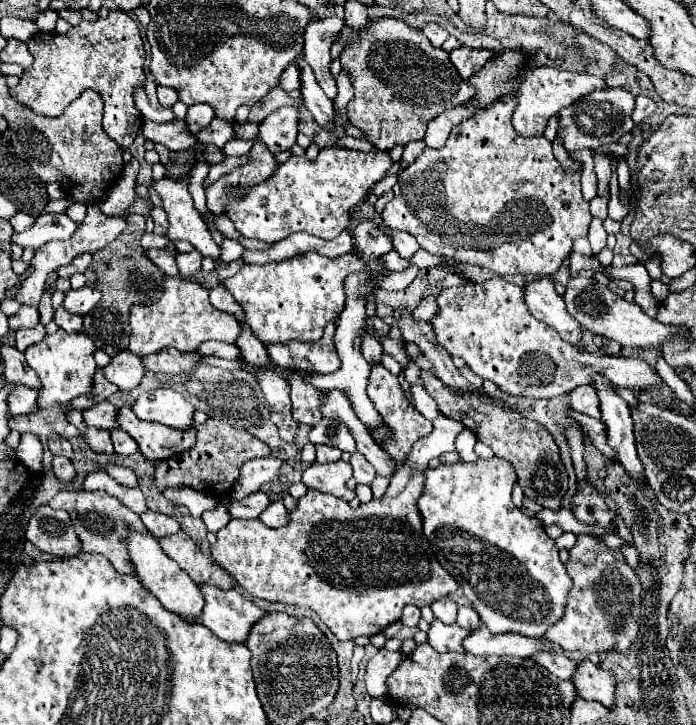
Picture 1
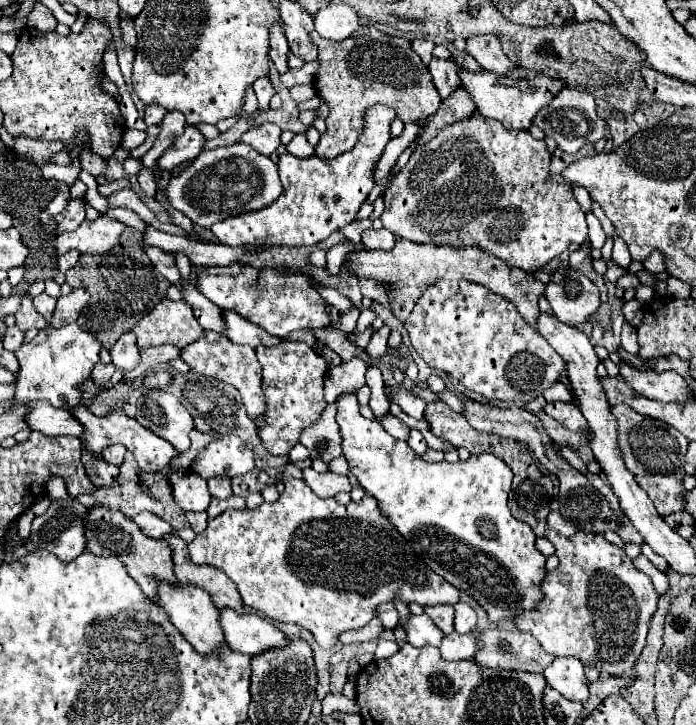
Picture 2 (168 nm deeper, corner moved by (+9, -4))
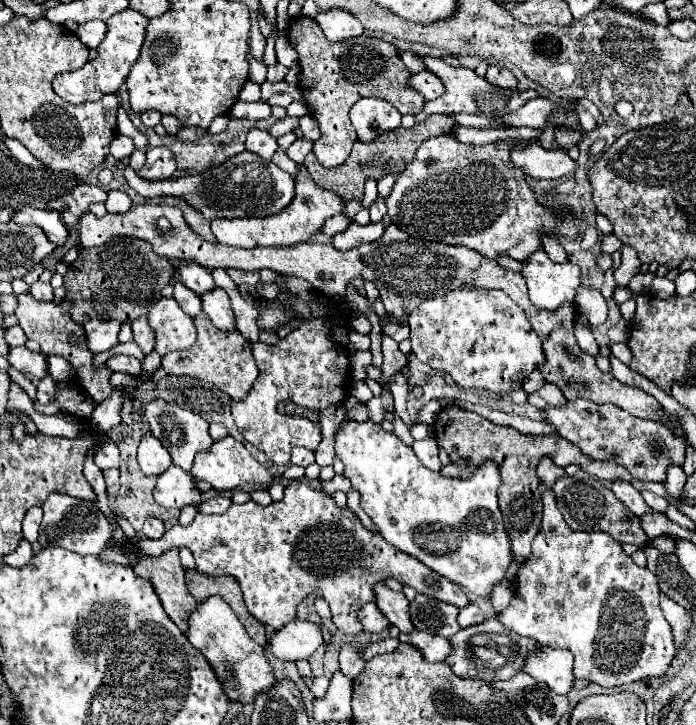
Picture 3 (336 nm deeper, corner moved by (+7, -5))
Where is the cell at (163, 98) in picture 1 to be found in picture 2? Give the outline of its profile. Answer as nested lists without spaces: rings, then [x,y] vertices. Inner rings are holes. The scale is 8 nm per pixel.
[[[152,103],[152,105],[148,105],[148,107],[146,107],[144,121],[146,121],[146,125],[156,125],[156,123],[160,123],[160,121],[164,119],[164,115],[166,115],[166,113],[168,113],[168,111],[166,111],[164,107],[160,107],[160,105]]]

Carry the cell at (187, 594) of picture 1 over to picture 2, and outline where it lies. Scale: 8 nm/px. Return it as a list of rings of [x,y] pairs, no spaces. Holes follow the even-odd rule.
[[[162,581],[158,583],[156,603],[168,613],[172,625],[178,627],[178,631],[198,653],[214,653],[218,647],[226,647],[224,635],[218,625],[218,609],[214,607],[210,595],[204,589],[192,585],[172,585],[168,581]]]

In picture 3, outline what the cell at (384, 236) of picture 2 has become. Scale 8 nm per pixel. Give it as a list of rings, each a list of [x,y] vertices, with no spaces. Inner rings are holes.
[[[352,222],[344,232],[336,234],[332,238],[332,246],[346,252],[358,244],[364,244],[364,242],[376,242],[380,236],[384,234],[384,224],[378,222],[370,222],[368,226],[360,226],[358,222]]]

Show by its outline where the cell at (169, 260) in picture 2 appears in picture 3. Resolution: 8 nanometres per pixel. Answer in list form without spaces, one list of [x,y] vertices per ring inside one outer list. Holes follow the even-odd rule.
[[[174,284],[174,300],[188,316],[196,316],[202,310],[202,304],[198,304],[198,294],[182,288],[182,284]]]

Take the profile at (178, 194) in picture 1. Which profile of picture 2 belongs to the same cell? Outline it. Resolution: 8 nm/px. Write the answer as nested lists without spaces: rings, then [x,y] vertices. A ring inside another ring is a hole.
[[[142,169],[138,173],[138,183],[148,197],[156,197],[156,181],[152,177],[152,169]]]

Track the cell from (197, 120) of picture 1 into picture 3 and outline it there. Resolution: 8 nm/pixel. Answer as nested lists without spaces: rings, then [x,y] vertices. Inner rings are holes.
[[[162,116],[162,126],[164,126],[164,130],[166,130],[168,136],[176,136],[178,130],[182,128],[180,120],[174,118],[174,116]]]

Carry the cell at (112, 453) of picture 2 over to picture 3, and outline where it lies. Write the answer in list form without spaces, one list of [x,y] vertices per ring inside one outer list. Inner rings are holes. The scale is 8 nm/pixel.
[[[104,442],[102,448],[98,448],[94,452],[94,464],[100,468],[100,470],[108,470],[108,468],[118,468],[118,462],[120,462],[120,452],[118,452],[118,446],[114,442]]]

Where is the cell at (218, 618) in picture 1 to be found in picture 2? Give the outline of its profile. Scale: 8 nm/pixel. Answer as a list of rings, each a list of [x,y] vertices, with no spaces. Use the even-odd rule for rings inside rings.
[[[222,607],[220,611],[220,627],[224,631],[224,639],[228,647],[236,653],[258,655],[260,651],[286,647],[286,635],[276,629],[266,617],[254,613],[236,613],[230,607]]]

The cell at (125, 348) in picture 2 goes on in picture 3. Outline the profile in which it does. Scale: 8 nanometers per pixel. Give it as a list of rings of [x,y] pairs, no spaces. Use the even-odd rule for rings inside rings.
[[[140,316],[132,322],[132,332],[134,332],[134,342],[144,350],[144,354],[150,354],[154,350],[154,330],[148,322],[148,316]]]

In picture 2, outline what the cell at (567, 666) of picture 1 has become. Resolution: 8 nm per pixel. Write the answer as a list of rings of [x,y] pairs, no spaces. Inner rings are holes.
[[[486,629],[480,635],[480,647],[476,661],[494,669],[542,673],[554,661],[554,657],[548,655],[532,635],[522,631]]]

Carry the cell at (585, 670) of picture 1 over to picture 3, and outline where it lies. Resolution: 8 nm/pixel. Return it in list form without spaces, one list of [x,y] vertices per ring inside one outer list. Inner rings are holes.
[[[540,646],[536,648],[536,652],[528,654],[522,670],[540,682],[546,682],[550,690],[558,694],[568,694],[574,682],[572,660],[574,658],[564,648]]]

